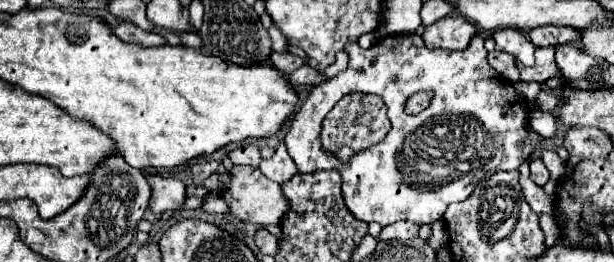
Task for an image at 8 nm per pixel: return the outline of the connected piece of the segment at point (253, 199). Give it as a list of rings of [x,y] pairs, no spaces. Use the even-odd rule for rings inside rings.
[[[233,166],[233,180],[231,186],[227,188],[227,192],[223,194],[223,200],[229,204],[231,214],[241,218],[243,222],[251,222],[251,224],[281,224],[289,202],[281,190],[279,184],[271,182],[269,178],[265,178],[261,174],[261,170],[251,168],[251,166]]]

